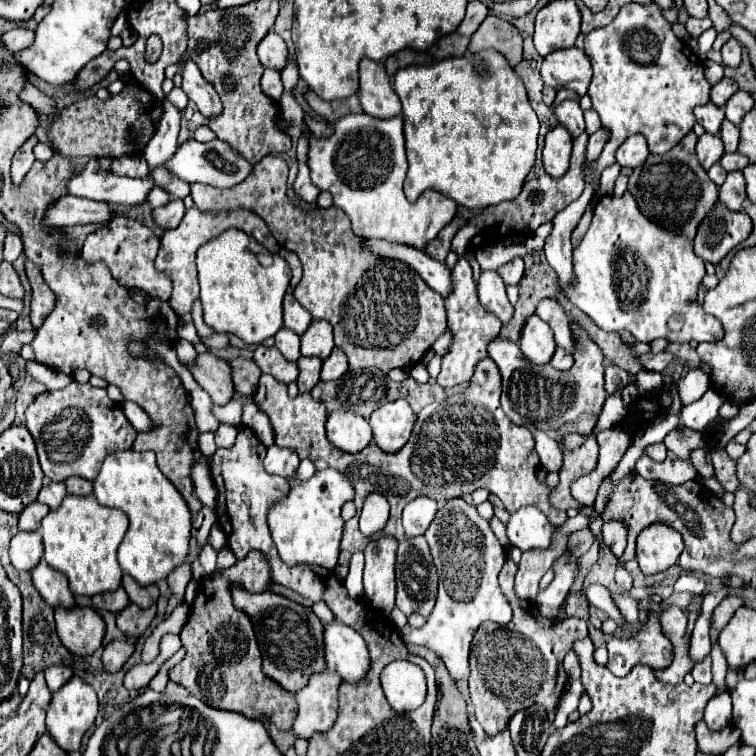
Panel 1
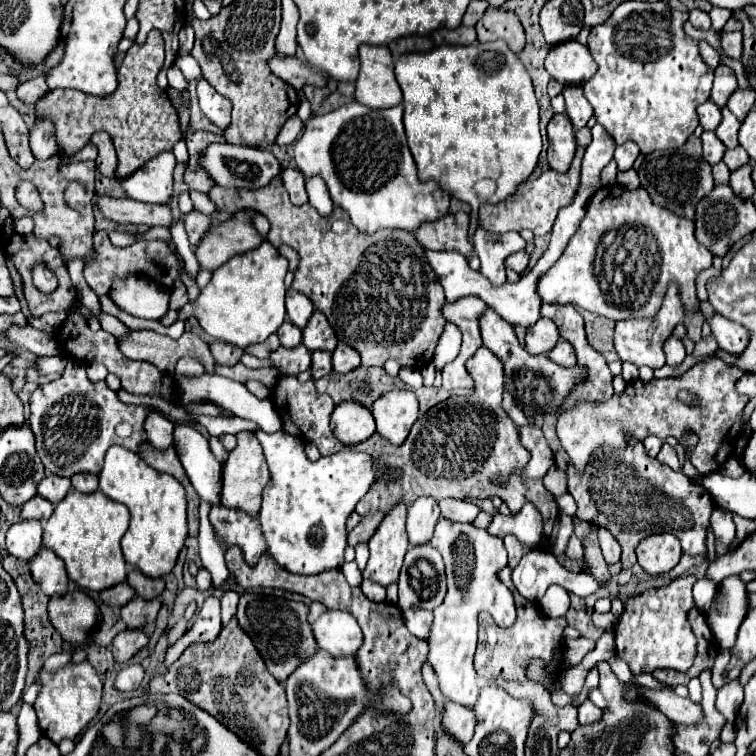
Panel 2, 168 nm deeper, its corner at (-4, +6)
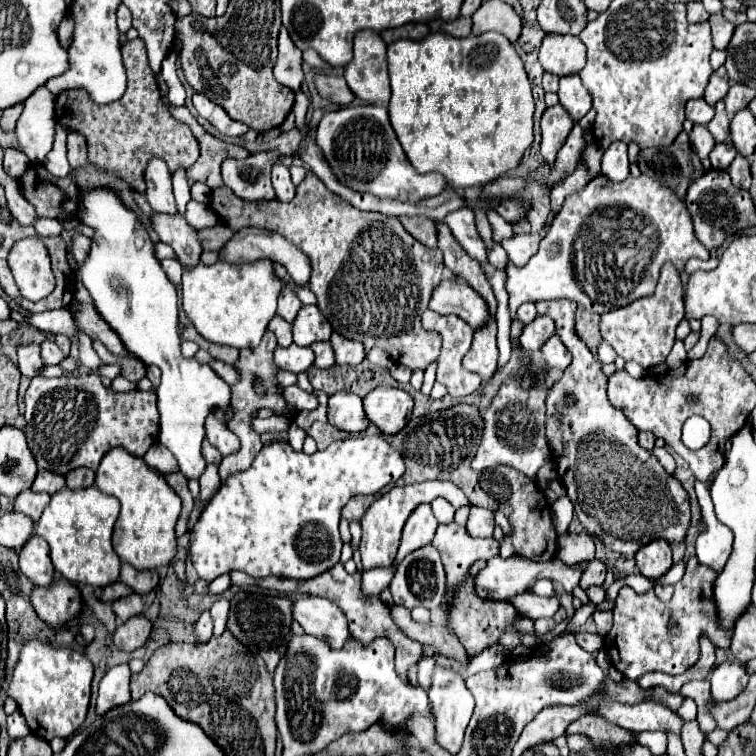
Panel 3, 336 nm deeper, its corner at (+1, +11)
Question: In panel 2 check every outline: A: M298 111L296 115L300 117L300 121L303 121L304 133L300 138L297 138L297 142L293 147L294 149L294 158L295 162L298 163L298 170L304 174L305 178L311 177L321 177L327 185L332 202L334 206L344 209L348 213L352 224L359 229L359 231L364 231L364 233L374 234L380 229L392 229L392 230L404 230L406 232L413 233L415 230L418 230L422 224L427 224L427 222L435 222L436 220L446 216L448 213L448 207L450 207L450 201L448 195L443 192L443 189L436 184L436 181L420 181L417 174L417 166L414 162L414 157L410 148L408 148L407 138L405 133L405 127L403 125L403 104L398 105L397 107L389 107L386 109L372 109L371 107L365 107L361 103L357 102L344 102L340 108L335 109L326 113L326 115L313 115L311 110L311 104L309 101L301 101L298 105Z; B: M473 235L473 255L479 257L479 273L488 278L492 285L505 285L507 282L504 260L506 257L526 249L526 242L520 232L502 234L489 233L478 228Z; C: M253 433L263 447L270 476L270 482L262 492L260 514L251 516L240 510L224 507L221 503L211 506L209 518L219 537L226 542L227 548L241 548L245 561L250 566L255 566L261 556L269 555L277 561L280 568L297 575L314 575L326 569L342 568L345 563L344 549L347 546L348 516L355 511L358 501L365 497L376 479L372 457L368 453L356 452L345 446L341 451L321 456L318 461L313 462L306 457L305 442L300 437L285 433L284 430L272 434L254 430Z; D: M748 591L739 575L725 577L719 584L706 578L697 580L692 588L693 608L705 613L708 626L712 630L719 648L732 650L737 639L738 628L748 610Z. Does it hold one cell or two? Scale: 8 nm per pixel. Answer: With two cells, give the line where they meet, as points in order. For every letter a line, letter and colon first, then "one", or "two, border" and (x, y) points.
A: one
B: one
C: one
D: two, border (717, 584), (716, 592), (707, 615)

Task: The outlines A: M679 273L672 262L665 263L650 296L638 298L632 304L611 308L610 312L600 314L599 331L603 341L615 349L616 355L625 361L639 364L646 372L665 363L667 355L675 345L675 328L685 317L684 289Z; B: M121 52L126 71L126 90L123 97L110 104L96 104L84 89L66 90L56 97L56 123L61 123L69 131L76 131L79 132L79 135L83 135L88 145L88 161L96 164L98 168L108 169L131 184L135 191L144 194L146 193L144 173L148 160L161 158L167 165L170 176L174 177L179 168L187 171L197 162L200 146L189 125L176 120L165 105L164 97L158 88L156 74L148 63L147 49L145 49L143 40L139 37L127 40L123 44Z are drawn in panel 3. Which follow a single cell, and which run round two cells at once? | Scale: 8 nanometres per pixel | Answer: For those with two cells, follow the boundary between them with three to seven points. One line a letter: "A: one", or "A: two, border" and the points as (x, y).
A: one
B: one

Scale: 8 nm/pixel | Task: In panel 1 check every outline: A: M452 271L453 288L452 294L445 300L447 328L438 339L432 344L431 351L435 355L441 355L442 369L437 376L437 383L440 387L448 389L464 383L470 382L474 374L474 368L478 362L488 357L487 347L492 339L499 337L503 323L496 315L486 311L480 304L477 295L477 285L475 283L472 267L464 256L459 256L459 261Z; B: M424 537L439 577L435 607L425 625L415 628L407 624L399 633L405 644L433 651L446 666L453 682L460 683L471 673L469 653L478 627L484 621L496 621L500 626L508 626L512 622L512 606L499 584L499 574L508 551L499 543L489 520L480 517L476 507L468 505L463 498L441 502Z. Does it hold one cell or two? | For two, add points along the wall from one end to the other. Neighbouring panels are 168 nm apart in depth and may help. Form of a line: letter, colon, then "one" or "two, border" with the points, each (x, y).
A: two, border (447, 326), (452, 332), (452, 341), (449, 350), (443, 357)
B: one

